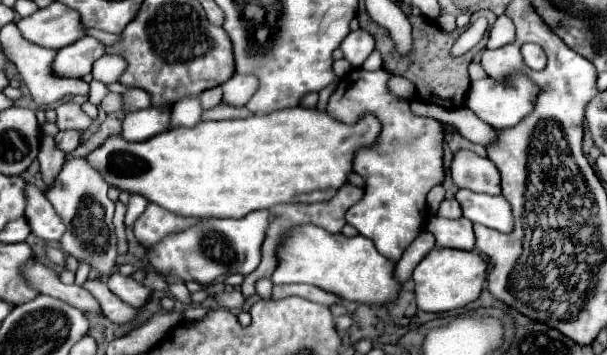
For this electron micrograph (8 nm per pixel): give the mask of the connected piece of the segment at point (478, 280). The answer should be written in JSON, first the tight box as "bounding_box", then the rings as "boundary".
{"bounding_box":[414,247,488,313],"boundary":[[[434,247],[414,269],[414,283],[416,283],[416,303],[422,311],[444,313],[460,309],[472,301],[476,301],[486,283],[486,269],[488,263],[476,251],[460,251],[460,249],[442,249]]]}

